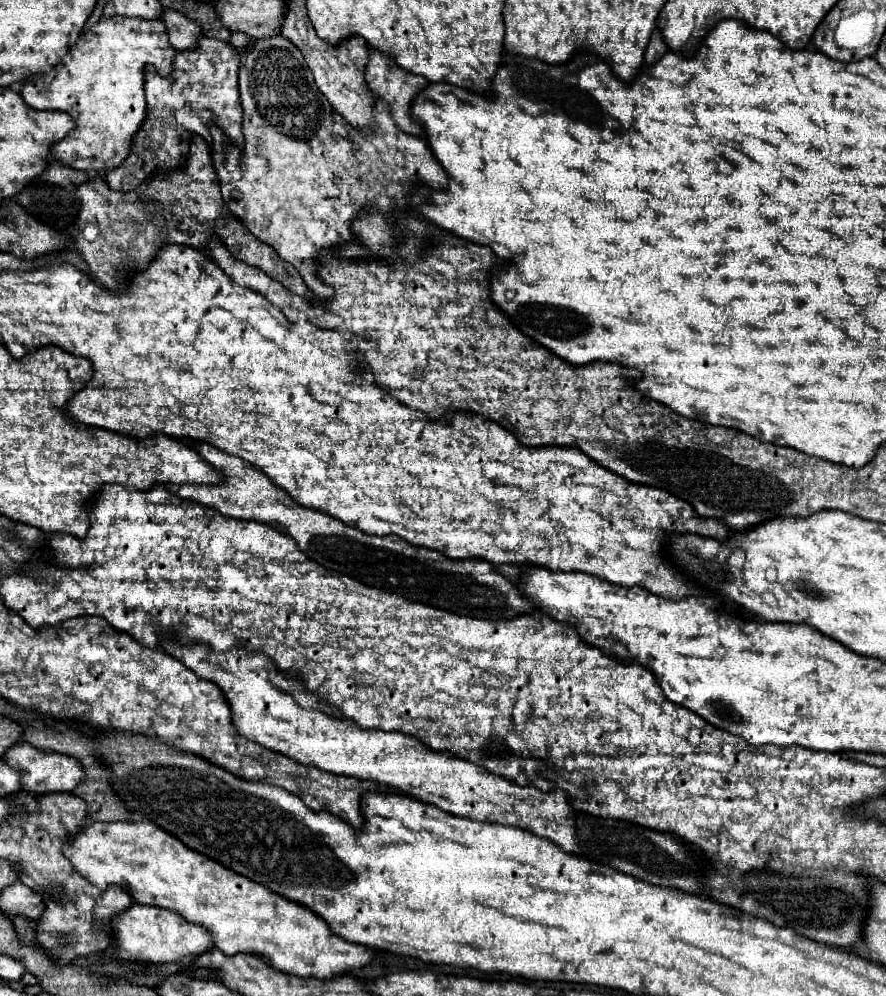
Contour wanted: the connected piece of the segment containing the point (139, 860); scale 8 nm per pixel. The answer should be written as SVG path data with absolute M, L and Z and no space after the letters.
M89 822L89 826L79 830L75 840L67 844L67 856L71 864L95 886L107 888L109 884L119 884L121 888L127 888L127 892L131 892L131 896L139 904L169 908L181 914L185 920L205 926L213 934L215 946L225 954L249 952L271 962L271 966L275 966L277 970L301 978L313 976L319 980L333 980L339 974L359 970L375 958L375 952L371 948L351 944L331 932L327 922L321 922L321 918L313 914L313 910L281 898L265 886L251 882L235 874L227 866L221 866L219 862L213 862L211 858L187 848L179 838L153 822Z

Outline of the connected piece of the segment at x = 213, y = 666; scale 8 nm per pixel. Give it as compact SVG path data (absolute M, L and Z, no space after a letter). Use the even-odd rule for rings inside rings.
M171 638L165 640L163 648L179 658L187 668L191 668L199 678L205 678L209 682L215 682L225 698L231 702L231 712L235 718L235 726L239 726L239 734L243 734L249 740L259 742L261 746L267 746L275 752L287 754L289 758L297 760L299 764L315 766L319 770L331 772L331 774L343 774L357 780L371 780L381 786L389 786L395 790L401 790L405 794L411 794L427 804L439 806L445 812L451 812L455 816L465 816L471 820L480 822L493 822L503 825L521 826L527 828L557 846L561 846L567 852L579 854L579 842L575 838L575 812L569 804L569 798L561 790L541 792L539 788L521 788L513 784L507 778L499 778L481 766L471 766L471 762L463 762L461 758L451 758L447 752L427 750L427 746L415 742L415 738L407 738L407 734L391 734L383 730L361 730L353 722L347 722L335 708L323 704L315 694L309 694L301 682L281 674L267 656L263 654L247 654L247 652L211 652L209 648L203 648L203 644L195 646L175 646Z

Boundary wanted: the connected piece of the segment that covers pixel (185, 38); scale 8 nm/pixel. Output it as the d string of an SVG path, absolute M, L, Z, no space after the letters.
M165 8L163 14L161 14L161 22L167 28L169 44L175 50L187 50L187 48L195 46L201 28L197 24L193 24L191 20L187 20L183 14L179 14L171 8Z

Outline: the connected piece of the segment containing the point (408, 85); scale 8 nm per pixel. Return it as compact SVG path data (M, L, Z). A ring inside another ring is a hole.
M369 48L369 62L367 62L367 66L365 66L365 80L367 80L367 86L373 90L373 94L377 94L379 98L383 98L383 100L387 102L389 114L393 116L393 120L395 120L395 124L397 124L399 128L403 128L403 130L409 132L409 134L415 134L415 136L425 138L423 128L419 126L419 122L411 120L411 116L409 116L409 106L411 106L413 98L417 96L417 92L419 92L423 86L427 86L427 78L417 76L417 74L411 74L411 72L407 72L407 70L401 70L391 56L387 58L387 54L383 54L381 50Z

